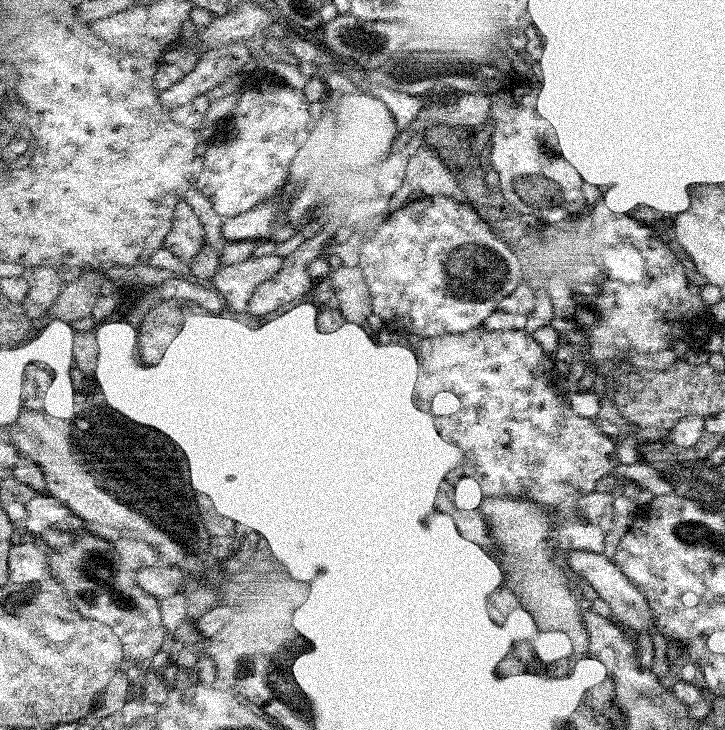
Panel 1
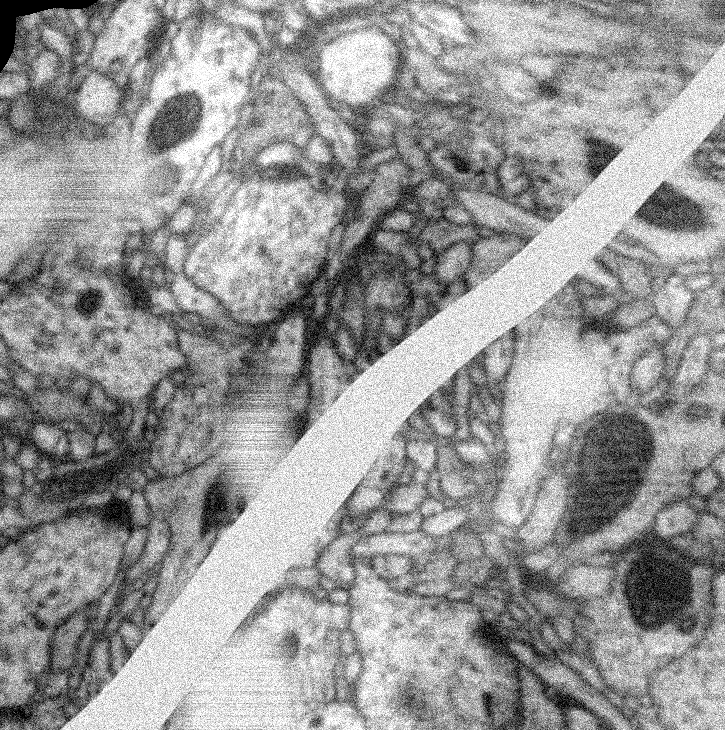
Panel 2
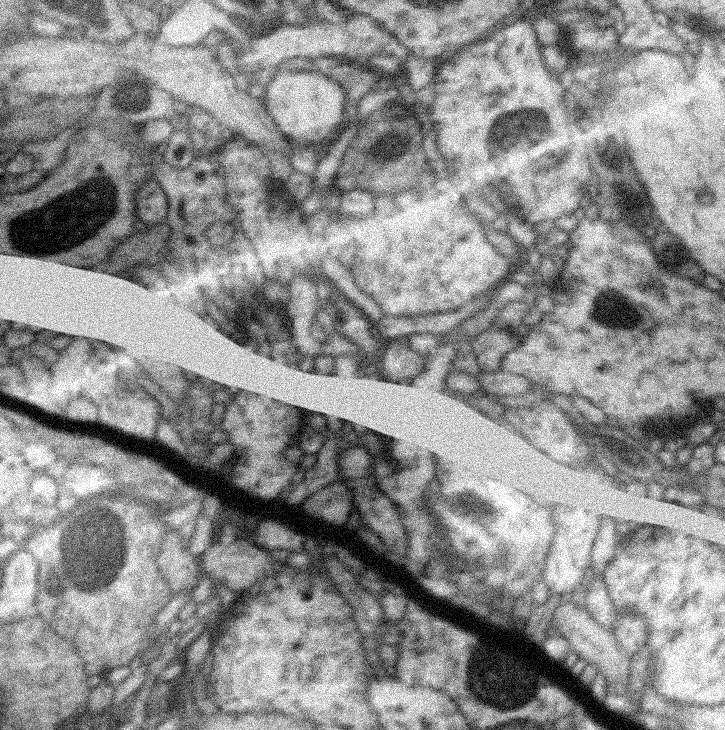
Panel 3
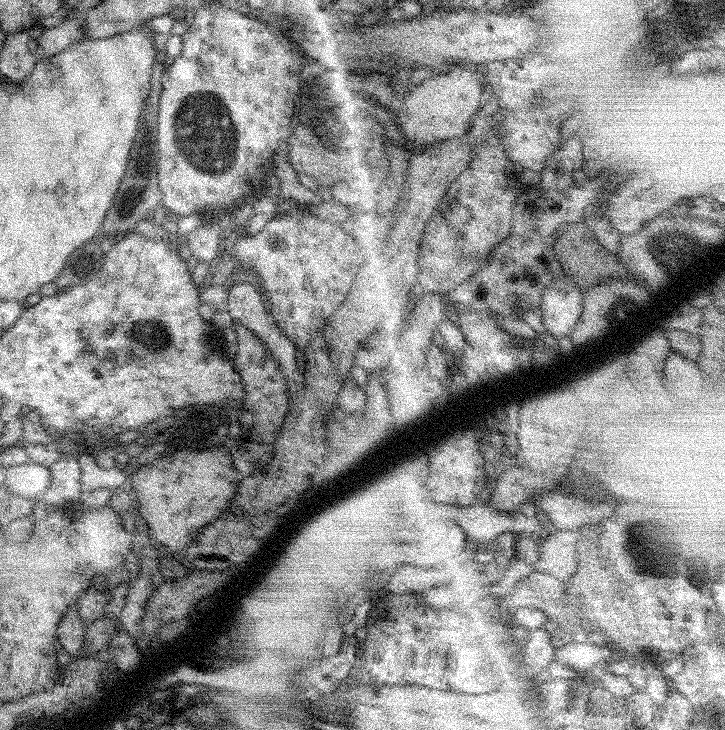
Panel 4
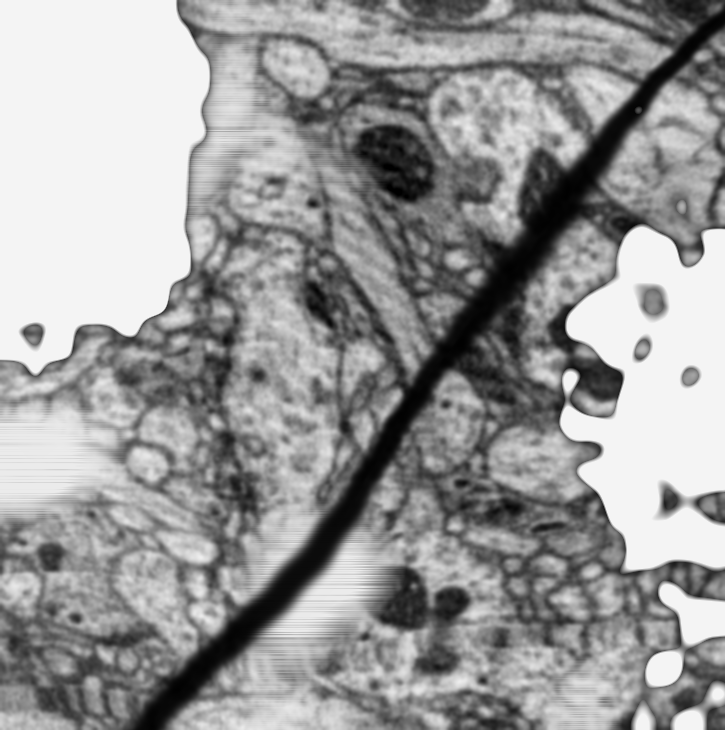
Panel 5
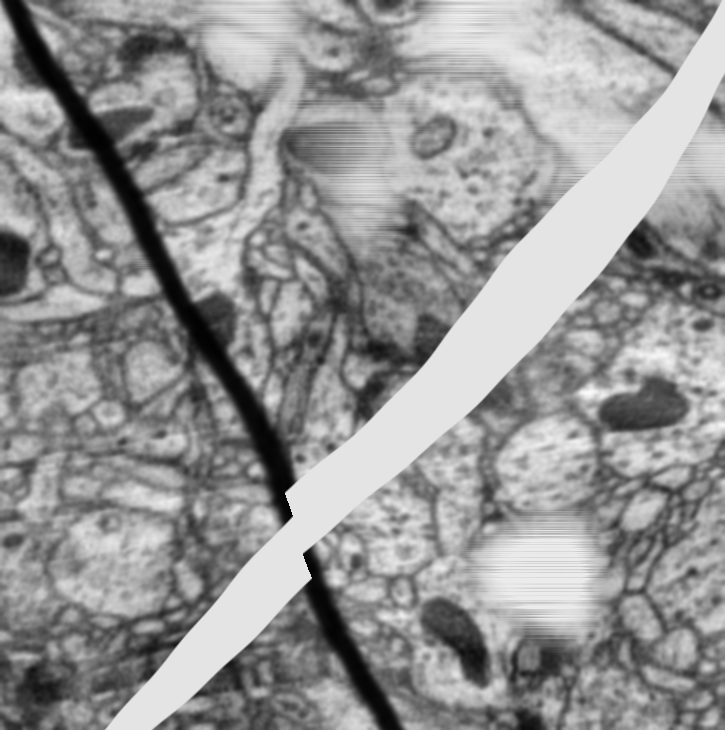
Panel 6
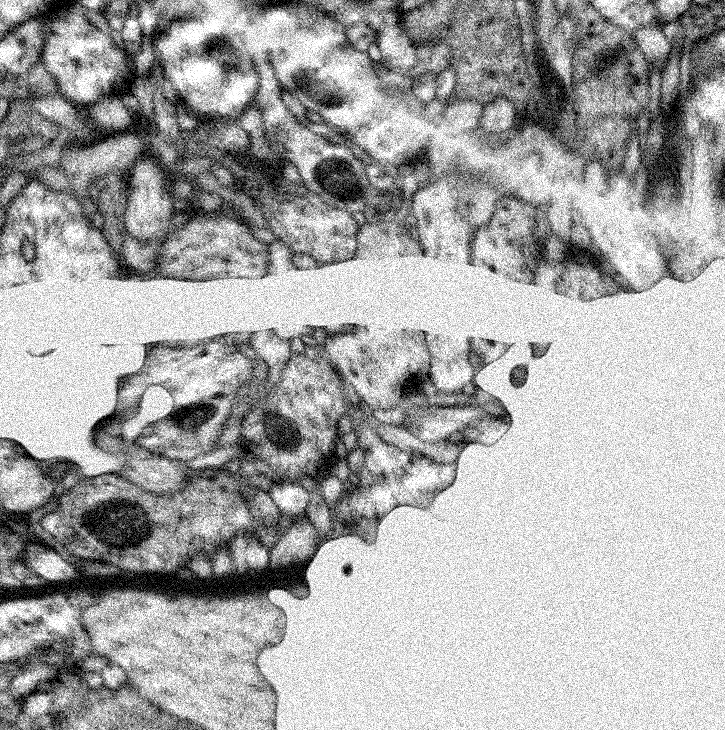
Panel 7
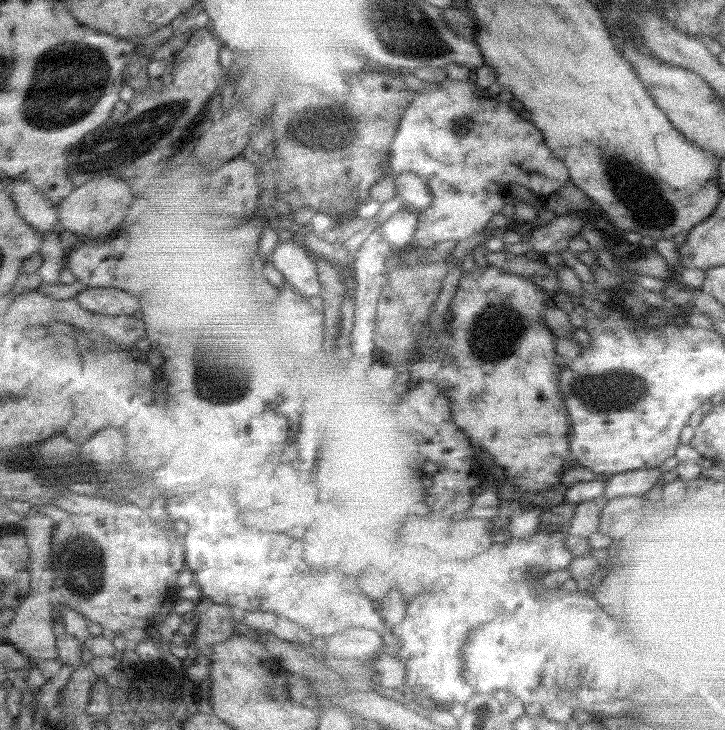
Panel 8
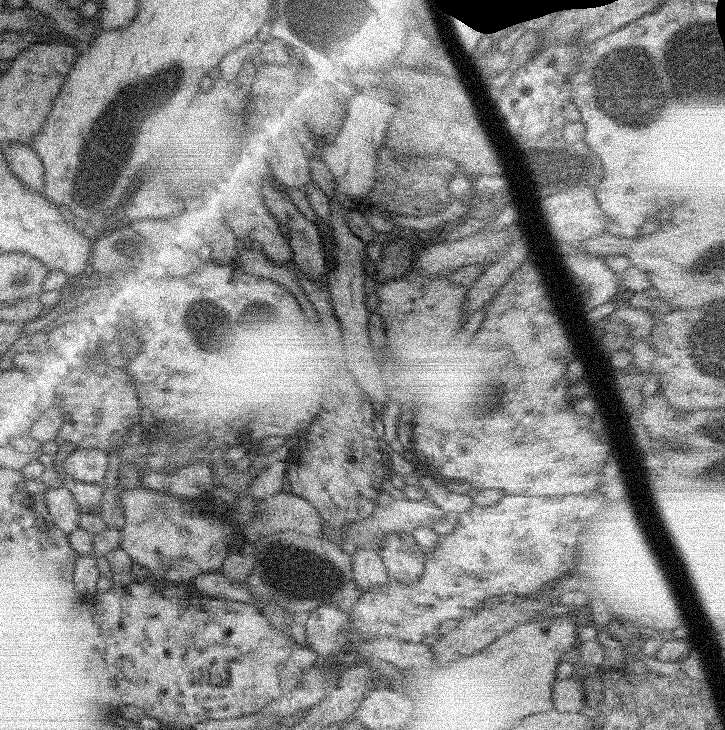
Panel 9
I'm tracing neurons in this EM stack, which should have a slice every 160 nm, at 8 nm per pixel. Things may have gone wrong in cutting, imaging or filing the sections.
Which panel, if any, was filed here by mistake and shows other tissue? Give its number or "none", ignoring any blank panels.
7

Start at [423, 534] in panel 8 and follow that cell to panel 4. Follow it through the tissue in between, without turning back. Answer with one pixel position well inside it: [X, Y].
[177, 597]

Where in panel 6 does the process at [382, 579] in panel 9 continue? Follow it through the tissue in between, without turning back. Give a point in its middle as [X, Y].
[352, 557]

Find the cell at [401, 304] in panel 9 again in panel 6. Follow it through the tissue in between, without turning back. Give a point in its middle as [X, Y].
[295, 310]

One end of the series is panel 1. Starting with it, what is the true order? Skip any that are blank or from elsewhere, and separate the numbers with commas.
1, 2, 3, 4, 5, 6, 8, 9

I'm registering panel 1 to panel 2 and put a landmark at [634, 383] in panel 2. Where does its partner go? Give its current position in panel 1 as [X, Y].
[83, 384]

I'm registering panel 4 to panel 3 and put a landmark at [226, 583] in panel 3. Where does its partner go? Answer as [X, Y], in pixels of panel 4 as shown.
[488, 597]

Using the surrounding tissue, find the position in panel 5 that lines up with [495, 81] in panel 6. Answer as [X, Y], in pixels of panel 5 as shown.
[554, 110]

